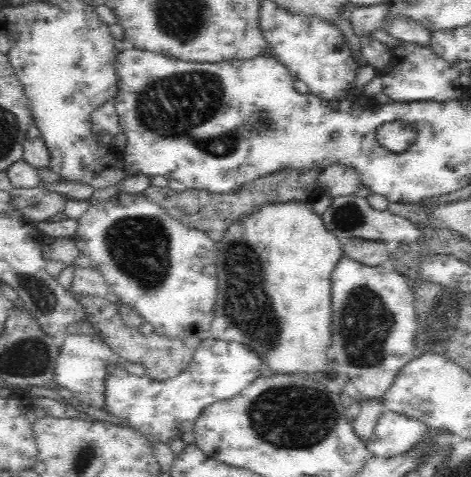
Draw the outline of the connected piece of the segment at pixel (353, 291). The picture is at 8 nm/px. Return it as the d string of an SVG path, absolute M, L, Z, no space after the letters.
M342 255L331 275L332 330L328 354L337 362L338 372L348 375L349 388L354 394L380 399L390 388L398 372L413 358L416 334L415 295L406 276L398 271L386 272L381 265L369 268Z

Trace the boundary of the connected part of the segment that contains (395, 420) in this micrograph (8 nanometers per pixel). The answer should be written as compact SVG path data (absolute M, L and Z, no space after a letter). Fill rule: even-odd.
M385 410L365 446L376 456L399 455L424 440L427 430L428 426L419 420Z

